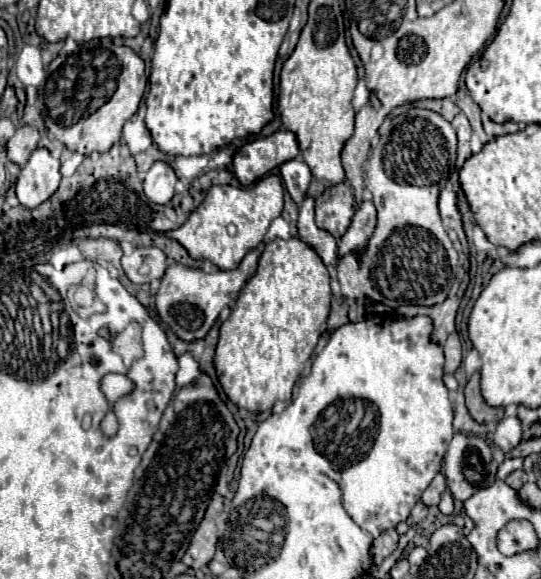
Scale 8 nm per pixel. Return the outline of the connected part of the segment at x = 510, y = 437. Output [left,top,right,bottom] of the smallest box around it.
[495,417,521,453]

